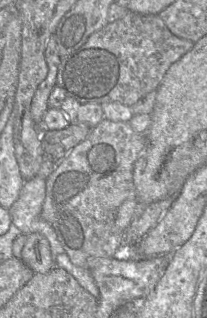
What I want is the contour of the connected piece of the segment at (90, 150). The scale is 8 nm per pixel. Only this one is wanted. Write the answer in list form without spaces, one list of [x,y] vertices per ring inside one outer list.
[[[103,119],[93,127],[89,135],[76,145],[46,179],[46,197],[41,217],[55,230],[59,242],[70,261],[86,267],[87,260],[94,257],[121,258],[119,250],[125,243],[124,232],[115,223],[117,209],[128,199],[136,199],[133,182],[134,163],[146,146],[146,135],[133,131],[129,122]]]

